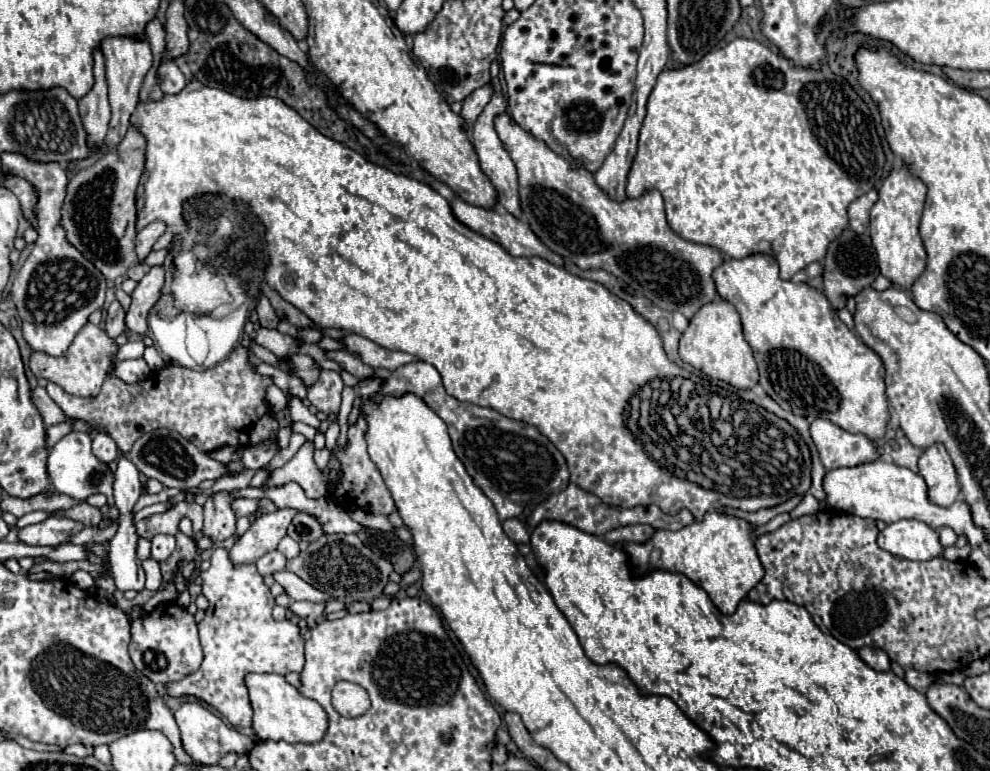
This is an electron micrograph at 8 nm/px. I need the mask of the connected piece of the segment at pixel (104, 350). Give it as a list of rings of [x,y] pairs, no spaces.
[[[87,324],[83,332],[79,332],[79,336],[73,340],[67,356],[53,358],[53,356],[43,356],[41,352],[33,352],[29,366],[37,378],[45,378],[59,384],[67,394],[93,398],[101,392],[103,382],[111,376],[117,352],[119,352],[119,344],[113,338],[109,338],[101,326]]]

